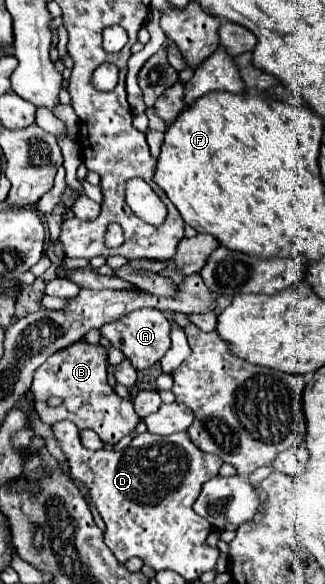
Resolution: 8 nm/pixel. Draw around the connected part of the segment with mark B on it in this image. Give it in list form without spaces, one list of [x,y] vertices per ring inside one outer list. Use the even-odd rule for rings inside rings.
[[[80,339],[78,343],[72,343],[66,349],[56,351],[50,355],[34,373],[34,381],[30,391],[36,399],[36,411],[40,419],[46,425],[52,425],[56,421],[68,419],[80,429],[92,429],[98,433],[98,437],[104,443],[118,443],[124,435],[128,435],[140,417],[134,413],[132,403],[118,397],[112,387],[108,385],[106,377],[108,369],[108,355],[102,345],[92,345],[86,339]],[[50,397],[62,399],[62,405],[50,407]]]

